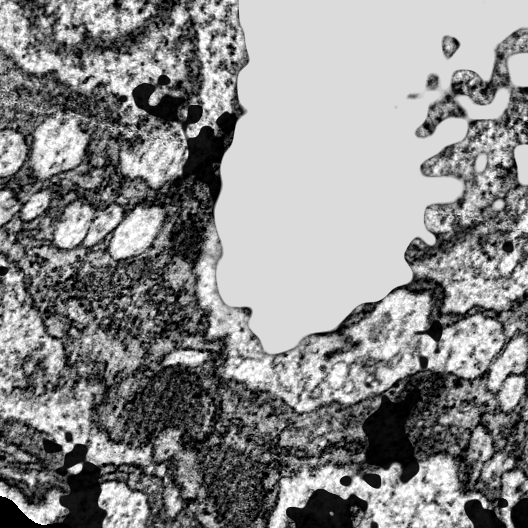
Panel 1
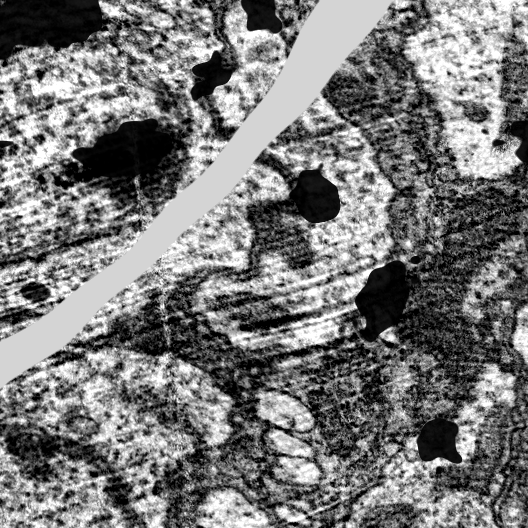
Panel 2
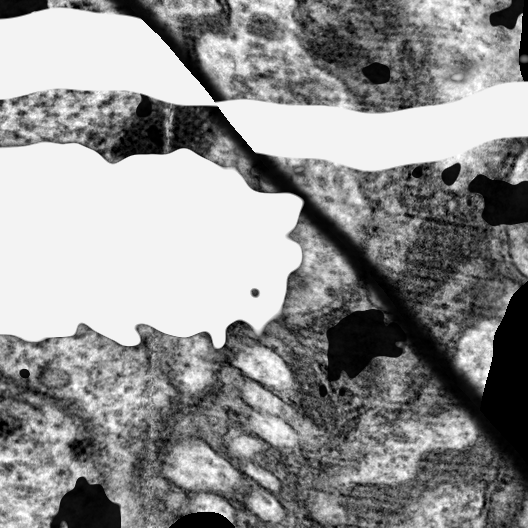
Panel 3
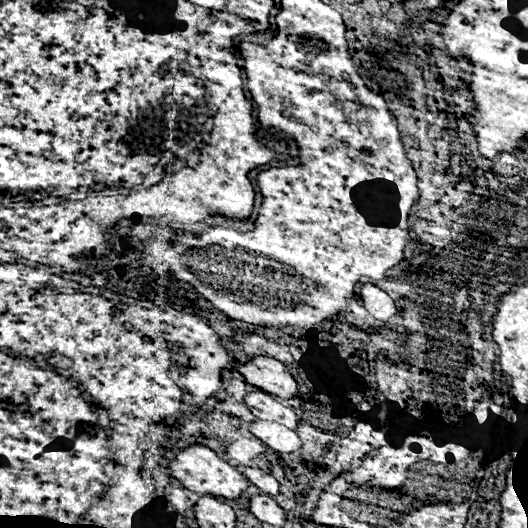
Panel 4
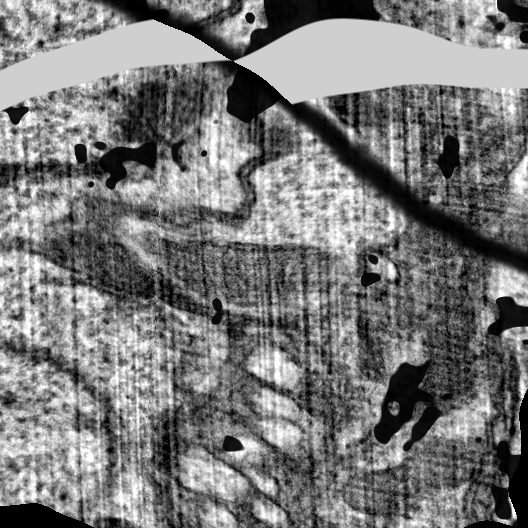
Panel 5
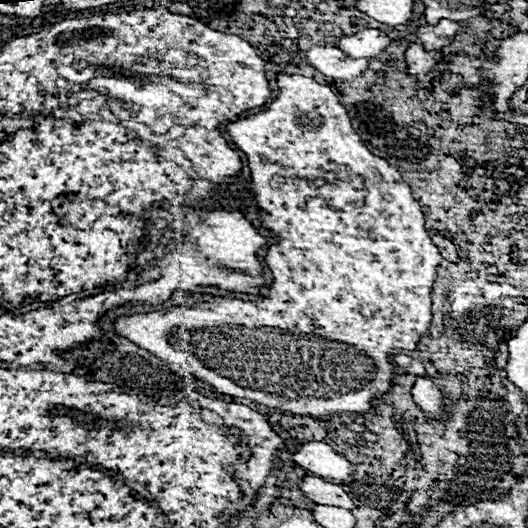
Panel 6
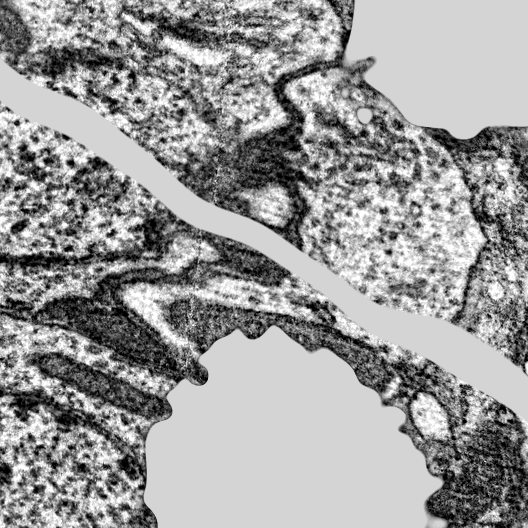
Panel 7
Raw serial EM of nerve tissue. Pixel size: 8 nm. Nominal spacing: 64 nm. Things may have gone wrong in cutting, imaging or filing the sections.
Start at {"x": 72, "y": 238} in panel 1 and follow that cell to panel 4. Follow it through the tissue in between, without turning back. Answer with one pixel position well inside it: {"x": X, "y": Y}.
{"x": 284, "y": 441}

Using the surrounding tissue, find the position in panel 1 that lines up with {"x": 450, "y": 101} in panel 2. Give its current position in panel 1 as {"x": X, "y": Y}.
{"x": 370, "y": 493}

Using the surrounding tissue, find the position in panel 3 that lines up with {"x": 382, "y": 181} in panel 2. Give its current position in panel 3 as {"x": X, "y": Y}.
{"x": 350, "y": 191}

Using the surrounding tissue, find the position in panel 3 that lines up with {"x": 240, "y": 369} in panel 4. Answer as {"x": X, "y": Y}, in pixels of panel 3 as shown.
{"x": 238, "y": 363}

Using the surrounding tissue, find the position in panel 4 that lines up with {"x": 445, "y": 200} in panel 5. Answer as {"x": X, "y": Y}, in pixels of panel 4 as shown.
{"x": 474, "y": 189}

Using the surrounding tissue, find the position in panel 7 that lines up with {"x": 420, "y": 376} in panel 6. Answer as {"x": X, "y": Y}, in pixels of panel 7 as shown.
{"x": 420, "y": 389}

